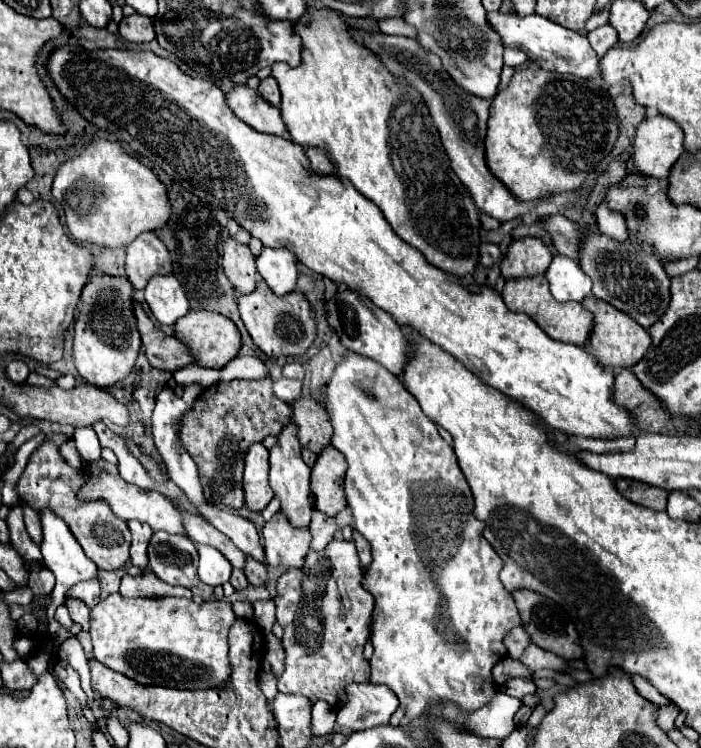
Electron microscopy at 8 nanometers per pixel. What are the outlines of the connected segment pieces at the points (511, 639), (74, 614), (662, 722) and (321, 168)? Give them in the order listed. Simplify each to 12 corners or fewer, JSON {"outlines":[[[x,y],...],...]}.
{"outlines":[[[523,627],[507,635],[511,657],[521,657],[531,637]],[[65,597],[65,605],[83,631],[89,629],[89,607],[77,597]],[[661,706],[657,725],[663,731],[673,729],[679,709]],[[317,147],[305,151],[311,169],[331,175],[333,165]]]}

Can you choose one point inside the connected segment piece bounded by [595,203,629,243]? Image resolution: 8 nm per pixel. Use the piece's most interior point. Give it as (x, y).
(612, 224)

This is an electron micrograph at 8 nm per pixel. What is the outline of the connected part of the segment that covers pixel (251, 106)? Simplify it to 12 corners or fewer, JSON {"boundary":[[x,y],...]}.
{"boundary":[[235,85],[225,101],[261,133],[287,131],[279,111],[249,85]]}

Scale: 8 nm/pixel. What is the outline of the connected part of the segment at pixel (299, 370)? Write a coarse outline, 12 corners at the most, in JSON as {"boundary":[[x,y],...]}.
{"boundary":[[299,363],[283,367],[285,379],[303,379],[303,367]]}

